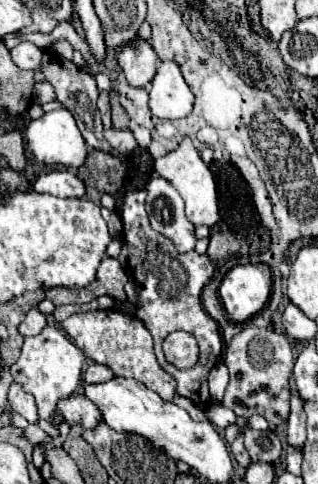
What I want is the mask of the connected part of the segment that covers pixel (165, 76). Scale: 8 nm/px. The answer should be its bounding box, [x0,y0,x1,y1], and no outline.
[150,62,194,118]

